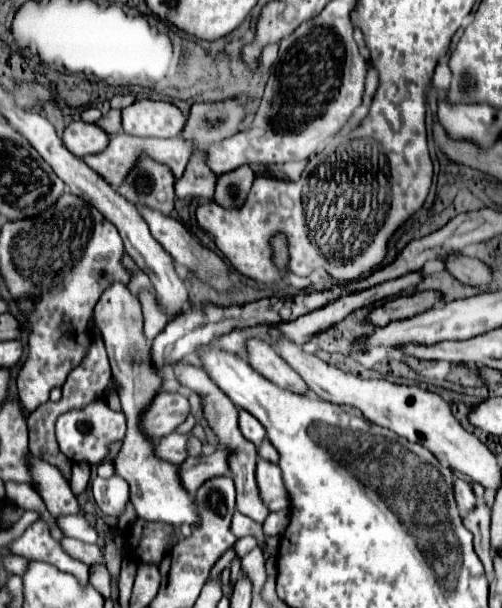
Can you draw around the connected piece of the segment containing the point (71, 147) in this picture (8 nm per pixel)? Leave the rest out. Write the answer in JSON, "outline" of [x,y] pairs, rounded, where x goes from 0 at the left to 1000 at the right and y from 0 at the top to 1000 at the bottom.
{"outline":[[[149,197],[129,211],[125,237],[133,237],[133,247],[141,253],[165,260],[173,253],[205,250],[217,237],[217,224],[193,204]]]}

